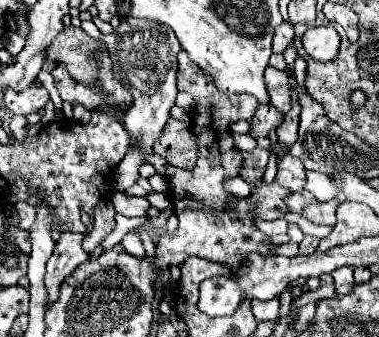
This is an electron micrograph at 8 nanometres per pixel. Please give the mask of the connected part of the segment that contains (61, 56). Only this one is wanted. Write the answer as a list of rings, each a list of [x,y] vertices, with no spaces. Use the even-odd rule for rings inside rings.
[[[66,26],[56,38],[54,44],[46,50],[46,56],[54,62],[66,64],[68,72],[84,82],[84,84],[94,84],[94,78],[98,76],[98,64],[90,60],[90,52],[100,48],[100,40],[90,38],[82,28]]]

